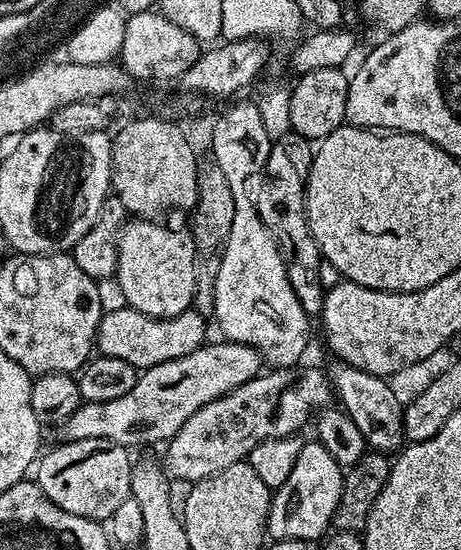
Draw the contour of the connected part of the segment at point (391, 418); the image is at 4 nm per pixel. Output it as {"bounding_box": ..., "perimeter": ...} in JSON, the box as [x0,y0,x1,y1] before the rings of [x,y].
{"bounding_box":[327,360,403,453],"perimeter":[[[335,360],[327,368],[327,377],[330,387],[334,390],[341,403],[340,407],[345,412],[364,437],[366,445],[375,452],[388,453],[389,450],[400,447],[403,440],[402,414],[403,406],[392,395],[384,377],[363,372],[345,362]]]}

